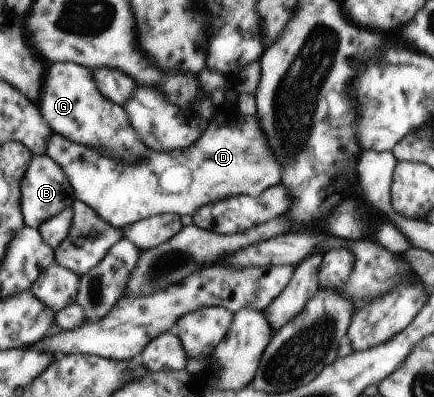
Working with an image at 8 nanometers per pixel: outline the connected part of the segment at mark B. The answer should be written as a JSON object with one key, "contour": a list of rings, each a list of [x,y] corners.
{"contour":[[[46,155],[32,157],[32,161],[26,169],[26,175],[20,184],[20,189],[22,191],[20,203],[24,223],[34,229],[39,229],[47,219],[58,215],[60,211],[66,209],[68,205],[72,205],[76,200],[74,189],[72,189],[64,170],[60,165],[56,165],[56,161]]]}

